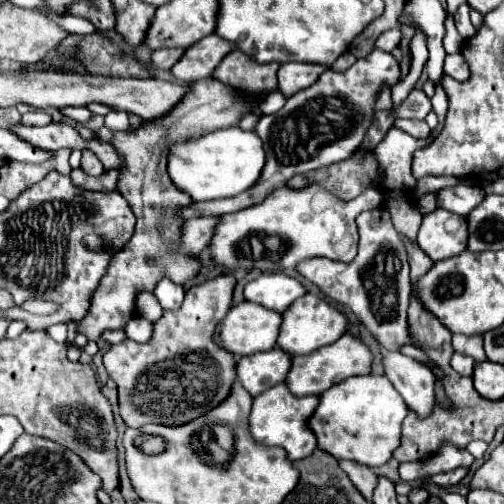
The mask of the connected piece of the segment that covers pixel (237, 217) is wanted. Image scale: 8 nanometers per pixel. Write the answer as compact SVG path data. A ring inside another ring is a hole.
M282 186L266 196L264 202L248 206L244 210L222 214L208 250L216 266L224 270L252 270L284 272L292 270L300 260L310 256L326 256L332 260L350 262L356 256L358 232L354 218L365 210L371 210L383 201L376 187L366 189L360 196L342 202L322 186L306 186L304 190L292 190Z

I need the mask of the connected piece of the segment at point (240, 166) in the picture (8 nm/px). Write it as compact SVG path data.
M226 128L174 142L168 150L168 174L178 190L186 192L194 202L230 198L248 190L260 176L264 164L262 140L254 132Z

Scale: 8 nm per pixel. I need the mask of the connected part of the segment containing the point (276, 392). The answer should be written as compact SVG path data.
M278 384L262 392L260 396L254 398L252 412L250 412L250 432L252 432L254 442L264 444L264 446L284 448L290 462L310 456L316 448L316 440L314 440L314 434L306 428L306 420L312 416L316 406L318 406L316 396L306 396L298 400L296 396L290 396L290 392L286 392L284 384Z

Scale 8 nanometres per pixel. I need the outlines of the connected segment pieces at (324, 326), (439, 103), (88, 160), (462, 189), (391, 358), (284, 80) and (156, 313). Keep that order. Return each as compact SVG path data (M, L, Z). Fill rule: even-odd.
M304 294L302 298L294 300L284 312L282 312L282 324L280 334L276 340L276 346L284 350L286 354L298 356L298 354L310 354L322 346L332 344L346 332L346 318L336 308L326 304L322 298L314 294Z
M442 78L435 87L435 94L431 98L431 104L432 110L438 117L439 124L434 128L434 130L432 130L432 134L430 134L430 136L432 136L432 138L436 138L436 136L438 136L438 132L442 132L448 110L448 100L442 86Z
M82 150L82 166L80 168L90 176L104 174L104 166L102 166L102 162L98 160L98 156L92 150Z
M458 184L452 188L442 188L436 192L438 208L444 208L448 212L468 216L472 208L476 208L478 202L482 202L486 192L480 186L470 184Z
M380 344L382 366L386 378L400 392L404 402L418 412L418 416L428 416L434 404L434 374L424 364L408 358L396 350L388 350Z
M298 62L282 64L278 68L278 90L286 98L290 98L292 94L312 86L324 70L326 68L322 68L318 64L298 64Z
M140 292L136 296L136 314L154 322L162 316L162 306L156 302L156 296L150 292Z

